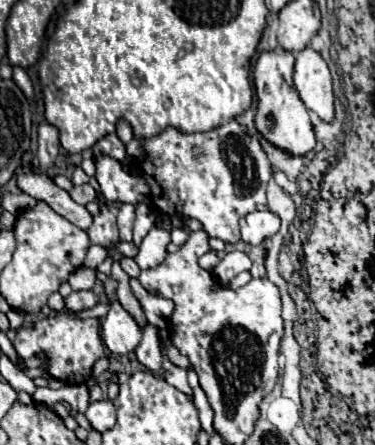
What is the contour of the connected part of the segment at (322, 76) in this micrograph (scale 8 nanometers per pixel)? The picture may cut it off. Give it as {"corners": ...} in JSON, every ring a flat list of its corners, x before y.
{"corners":[[311,47,295,53,295,89,323,121,333,121,333,87,325,59]]}

